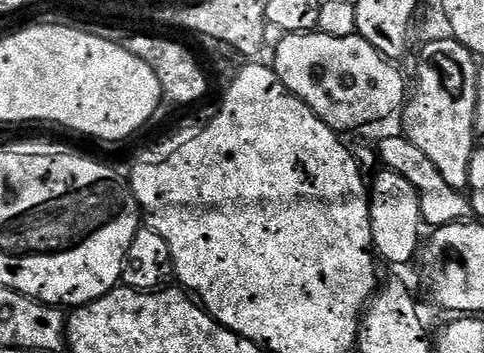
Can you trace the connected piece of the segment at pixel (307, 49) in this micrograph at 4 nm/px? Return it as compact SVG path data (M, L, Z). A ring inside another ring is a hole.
M319 31L311 33L290 33L282 39L282 43L274 50L274 68L278 79L297 97L298 100L306 102L310 111L326 123L347 135L351 129L364 129L375 121L384 121L401 112L406 100L406 85L404 89L404 77L396 70L397 66L383 57L366 39L358 35L346 38L335 38Z

